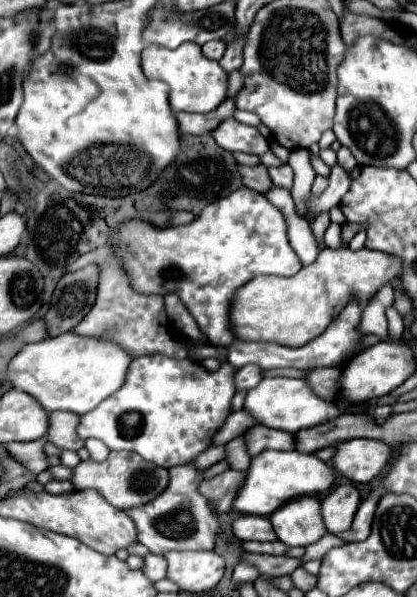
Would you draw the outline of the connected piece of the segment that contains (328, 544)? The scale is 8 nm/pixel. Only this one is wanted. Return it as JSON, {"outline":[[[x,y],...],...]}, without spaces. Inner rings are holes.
{"outline":[[[326,534],[326,536],[320,538],[316,544],[306,546],[306,554],[302,556],[302,564],[310,562],[310,560],[322,560],[328,550],[332,550],[332,548],[336,548],[336,546],[342,546],[342,544],[346,544],[342,538],[336,538],[336,536],[332,536],[332,534]]]}

